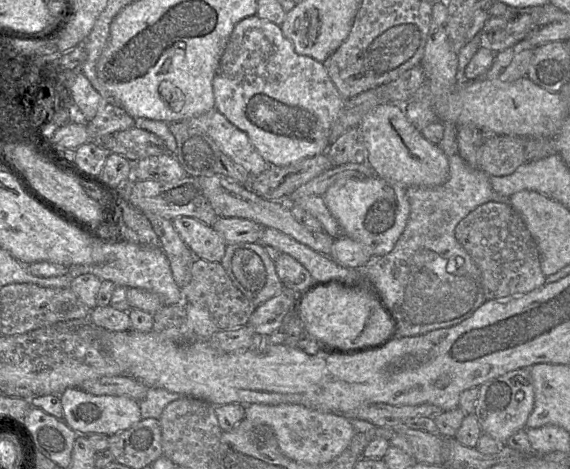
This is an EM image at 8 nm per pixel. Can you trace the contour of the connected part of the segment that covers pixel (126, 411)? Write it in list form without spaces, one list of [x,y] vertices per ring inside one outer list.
[[[67,388],[60,399],[65,423],[78,434],[103,433],[112,436],[142,420],[139,401],[127,396],[93,395],[80,388]]]

